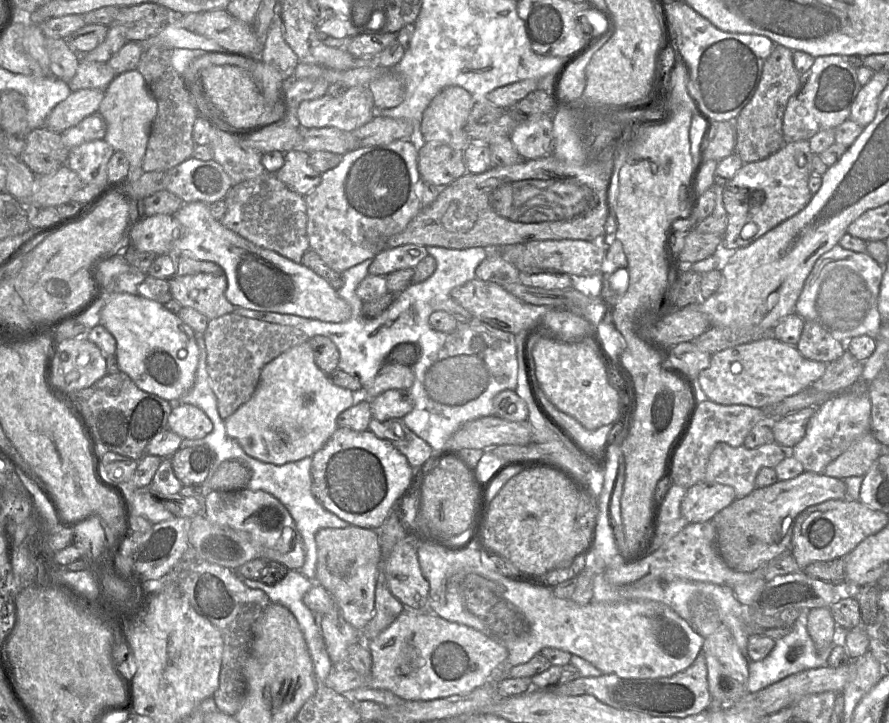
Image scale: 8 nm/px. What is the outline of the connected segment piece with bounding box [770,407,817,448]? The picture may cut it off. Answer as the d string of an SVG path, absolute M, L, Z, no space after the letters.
M807 407L791 414L771 419L776 443L793 448L806 434L808 423L817 407Z

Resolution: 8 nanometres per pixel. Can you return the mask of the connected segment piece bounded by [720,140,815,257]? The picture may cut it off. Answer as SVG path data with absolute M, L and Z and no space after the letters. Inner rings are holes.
M807 140L786 143L777 152L763 160L744 163L730 182L724 185L723 202L727 228L721 242L720 255L722 257L750 245L808 205L813 196L808 181L814 156ZM747 223L755 223L757 232L744 239L741 237L741 230Z

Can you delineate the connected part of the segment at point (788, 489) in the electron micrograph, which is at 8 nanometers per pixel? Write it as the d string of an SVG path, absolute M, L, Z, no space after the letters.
M804 471L790 480L778 480L749 495L736 499L720 511L713 522L717 529L717 548L724 562L733 570L753 572L790 549L798 516L810 506L833 499L845 499L843 479Z

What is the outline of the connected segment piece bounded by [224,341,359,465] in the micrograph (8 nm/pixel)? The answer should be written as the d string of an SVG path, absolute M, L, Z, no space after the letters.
M309 341L290 348L270 361L261 371L256 391L232 415L224 420L229 437L238 442L244 452L259 461L275 465L312 457L339 428L338 416L352 407L358 396L356 393L334 385L315 363Z

